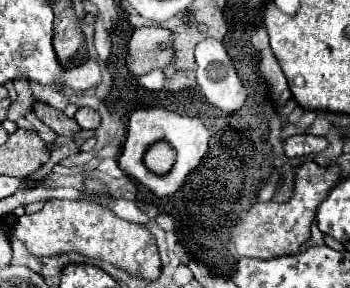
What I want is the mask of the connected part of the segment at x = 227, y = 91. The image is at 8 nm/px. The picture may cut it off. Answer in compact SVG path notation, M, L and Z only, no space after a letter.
M203 40L195 50L197 82L209 104L223 112L235 112L245 104L245 90L235 74L231 58L217 40Z

